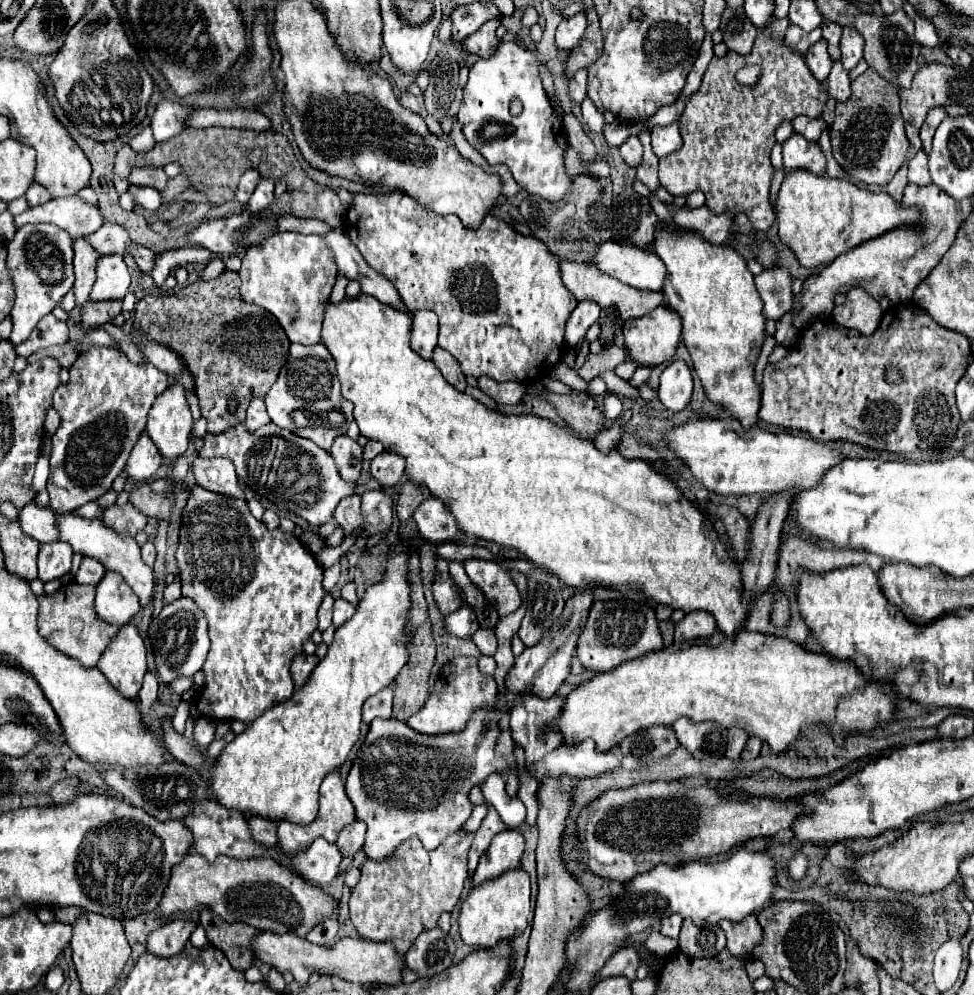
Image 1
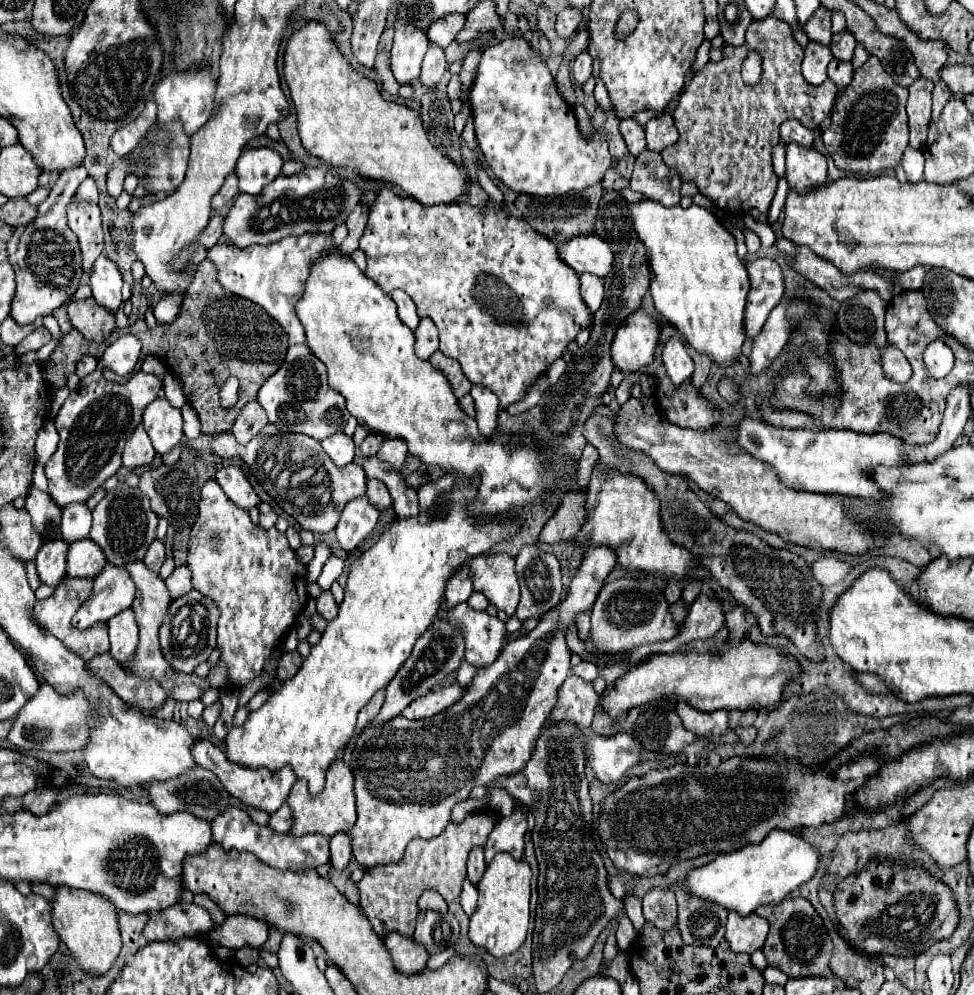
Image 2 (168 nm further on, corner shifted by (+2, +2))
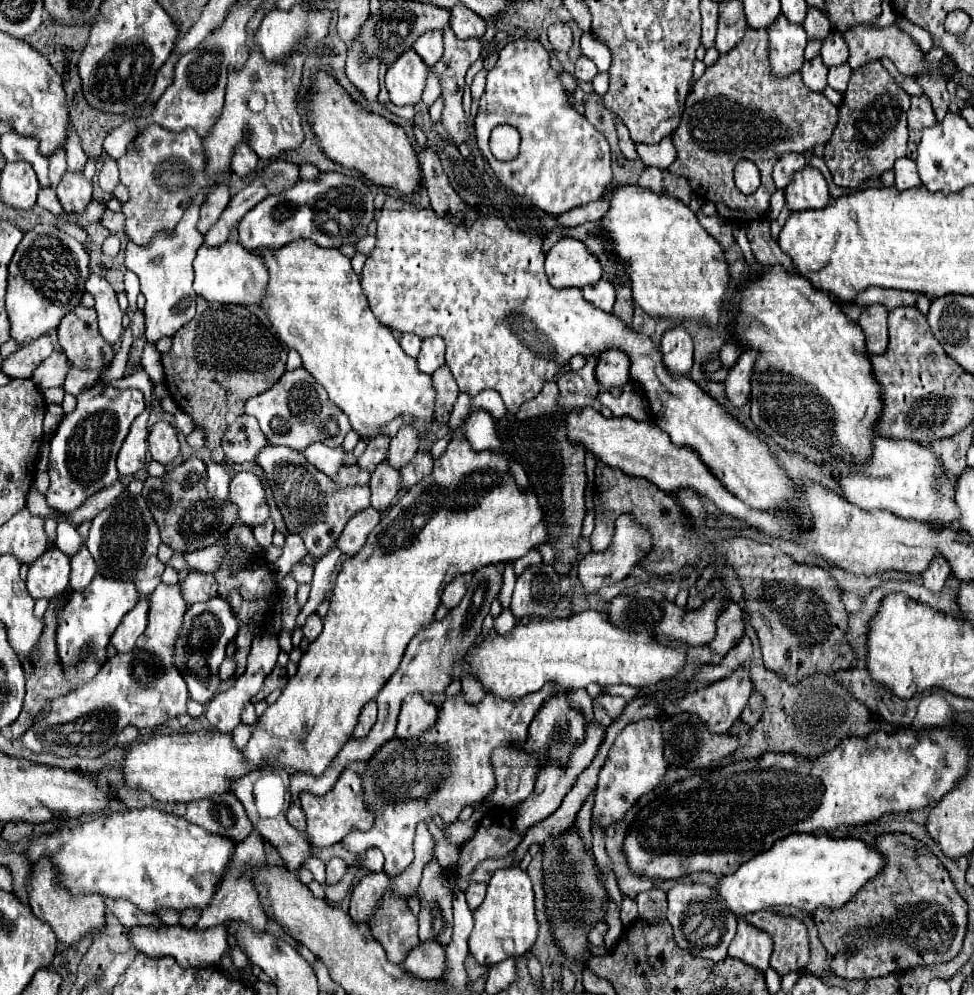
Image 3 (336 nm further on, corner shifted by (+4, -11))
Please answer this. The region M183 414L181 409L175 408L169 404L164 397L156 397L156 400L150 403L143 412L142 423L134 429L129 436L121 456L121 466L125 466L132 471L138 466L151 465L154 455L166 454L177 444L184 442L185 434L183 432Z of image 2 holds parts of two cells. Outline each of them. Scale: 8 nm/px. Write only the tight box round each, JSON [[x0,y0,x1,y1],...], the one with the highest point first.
[[142,397,184,454],[121,423,157,471]]

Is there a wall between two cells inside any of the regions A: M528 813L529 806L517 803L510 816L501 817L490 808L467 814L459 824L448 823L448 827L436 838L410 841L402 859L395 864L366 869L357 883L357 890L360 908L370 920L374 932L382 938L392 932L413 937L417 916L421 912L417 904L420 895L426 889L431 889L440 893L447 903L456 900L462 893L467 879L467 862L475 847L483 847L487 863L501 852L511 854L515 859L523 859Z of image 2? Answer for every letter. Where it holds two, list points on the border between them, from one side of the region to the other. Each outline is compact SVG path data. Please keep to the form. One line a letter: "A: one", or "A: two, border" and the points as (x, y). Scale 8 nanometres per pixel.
A: two, border (500, 816), (487, 835), (485, 844), (482, 846)

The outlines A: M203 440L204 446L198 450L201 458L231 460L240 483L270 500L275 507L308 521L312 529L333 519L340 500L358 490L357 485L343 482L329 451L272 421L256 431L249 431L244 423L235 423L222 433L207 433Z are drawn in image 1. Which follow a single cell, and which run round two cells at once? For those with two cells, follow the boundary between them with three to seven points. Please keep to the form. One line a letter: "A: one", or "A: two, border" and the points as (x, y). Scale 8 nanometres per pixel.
A: one

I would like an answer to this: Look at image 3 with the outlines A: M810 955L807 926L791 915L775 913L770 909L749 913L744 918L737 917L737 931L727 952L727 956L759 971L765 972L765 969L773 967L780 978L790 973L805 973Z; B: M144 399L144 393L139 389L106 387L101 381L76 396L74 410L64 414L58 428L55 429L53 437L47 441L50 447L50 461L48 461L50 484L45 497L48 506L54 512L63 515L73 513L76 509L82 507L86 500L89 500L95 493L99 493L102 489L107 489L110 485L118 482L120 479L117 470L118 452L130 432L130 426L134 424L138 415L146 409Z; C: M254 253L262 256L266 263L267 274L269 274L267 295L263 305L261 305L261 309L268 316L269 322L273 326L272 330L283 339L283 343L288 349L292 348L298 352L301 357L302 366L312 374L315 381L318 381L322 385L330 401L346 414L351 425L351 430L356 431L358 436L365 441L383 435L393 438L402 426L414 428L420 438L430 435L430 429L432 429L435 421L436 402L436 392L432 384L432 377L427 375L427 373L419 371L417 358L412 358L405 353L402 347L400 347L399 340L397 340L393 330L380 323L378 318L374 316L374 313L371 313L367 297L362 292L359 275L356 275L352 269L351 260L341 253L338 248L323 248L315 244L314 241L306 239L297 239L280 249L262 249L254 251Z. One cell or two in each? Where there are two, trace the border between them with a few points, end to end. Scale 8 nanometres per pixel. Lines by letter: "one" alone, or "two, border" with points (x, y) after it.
A: two, border (742, 918), (769, 935), (772, 941), (769, 966)
B: one
C: one

